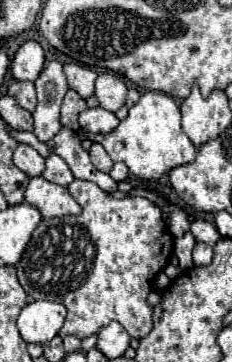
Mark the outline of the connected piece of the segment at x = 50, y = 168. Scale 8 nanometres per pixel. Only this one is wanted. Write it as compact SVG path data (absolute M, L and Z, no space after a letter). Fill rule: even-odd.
M52 154L46 158L44 177L48 181L58 181L58 179L62 177L64 187L74 181L74 175L72 175L70 167L66 165L64 159L60 159L56 154ZM62 163L64 163L64 165L62 165Z

